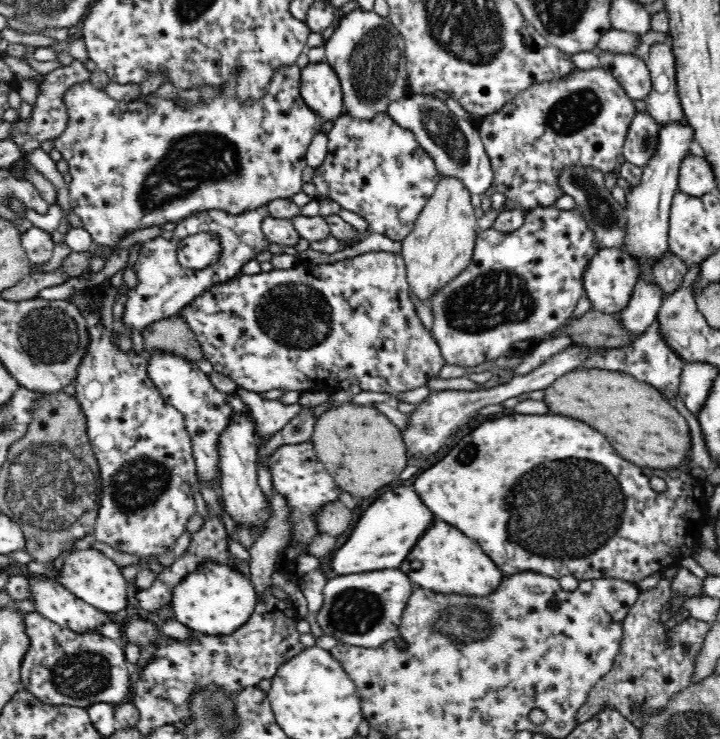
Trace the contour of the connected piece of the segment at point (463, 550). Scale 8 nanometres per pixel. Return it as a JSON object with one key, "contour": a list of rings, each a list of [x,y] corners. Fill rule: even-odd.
{"contour":[[[434,520],[432,526],[424,532],[424,536],[416,542],[416,546],[410,550],[406,562],[400,566],[402,572],[405,572],[411,582],[418,587],[432,590],[436,593],[442,592],[459,593],[466,595],[476,595],[478,597],[486,596],[497,590],[500,581],[503,578],[502,572],[498,572],[496,564],[482,552],[482,548],[468,536],[464,536],[458,528]],[[410,560],[422,560],[422,568],[412,570]]]}

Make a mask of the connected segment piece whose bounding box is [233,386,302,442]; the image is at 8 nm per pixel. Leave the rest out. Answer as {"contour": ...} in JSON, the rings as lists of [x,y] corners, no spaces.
{"contour":[[[240,386],[234,390],[233,394],[242,399],[252,411],[257,442],[282,430],[302,408],[298,402],[286,405],[280,400],[266,399],[261,393],[249,391]]]}

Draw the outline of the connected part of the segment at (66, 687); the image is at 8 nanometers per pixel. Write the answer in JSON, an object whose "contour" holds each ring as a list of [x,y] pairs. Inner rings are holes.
{"contour":[[[36,611],[24,614],[24,626],[30,638],[30,649],[21,665],[21,688],[34,694],[41,702],[55,706],[88,709],[97,703],[110,703],[116,706],[129,701],[133,694],[133,668],[125,659],[122,644],[113,642],[97,632],[74,633],[70,628],[60,627]]]}

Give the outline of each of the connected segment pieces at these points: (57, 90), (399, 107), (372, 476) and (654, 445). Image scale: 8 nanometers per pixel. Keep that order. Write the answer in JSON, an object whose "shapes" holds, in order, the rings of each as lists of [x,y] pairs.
{"shapes":[[[[74,59],[70,65],[62,66],[44,75],[44,80],[38,87],[36,104],[32,105],[31,116],[26,121],[17,119],[13,122],[12,130],[10,130],[10,137],[17,145],[21,146],[22,153],[32,152],[32,150],[40,148],[45,140],[54,140],[64,132],[69,117],[67,115],[67,106],[63,101],[64,93],[74,84],[88,81],[90,73],[84,63]]],[[[408,92],[400,100],[390,102],[386,112],[396,124],[414,133],[420,147],[434,160],[439,175],[458,178],[471,195],[483,196],[492,187],[494,171],[477,125],[456,116],[444,101],[432,95]]],[[[341,403],[336,408],[326,409],[315,422],[314,431],[309,438],[314,445],[318,460],[324,463],[330,476],[344,492],[349,492],[359,499],[364,499],[382,488],[384,484],[392,482],[400,476],[404,466],[408,464],[408,452],[404,437],[392,422],[376,407],[371,405],[359,405],[355,403]]],[[[576,369],[557,378],[543,391],[543,401],[550,412],[574,416],[602,432],[616,452],[646,468],[662,470],[680,466],[688,454],[690,434],[686,419],[661,392],[632,375],[610,369]]]]}

